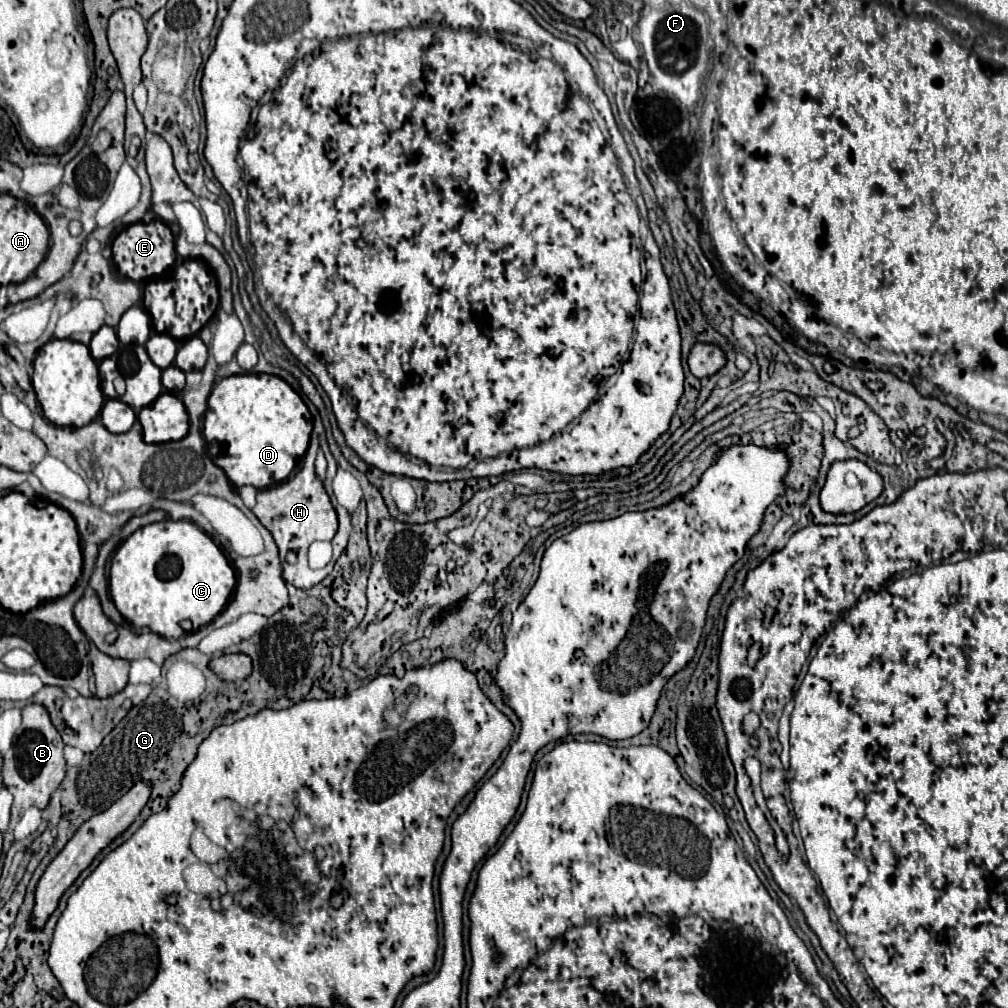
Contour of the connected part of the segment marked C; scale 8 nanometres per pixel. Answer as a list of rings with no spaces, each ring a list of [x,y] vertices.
[[[163,520],[153,522],[137,532],[133,532],[129,538],[121,542],[117,552],[113,554],[111,568],[109,568],[109,590],[113,596],[113,602],[117,610],[137,628],[151,628],[153,632],[165,636],[165,638],[181,638],[185,630],[181,628],[183,620],[193,622],[193,630],[199,630],[201,626],[215,620],[215,616],[227,606],[233,590],[237,584],[235,568],[227,560],[225,552],[213,542],[209,534],[199,530],[189,520]]]

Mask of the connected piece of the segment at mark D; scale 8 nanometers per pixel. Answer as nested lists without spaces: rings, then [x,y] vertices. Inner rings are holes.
[[[237,374],[223,378],[215,384],[203,422],[203,436],[207,442],[207,452],[213,462],[225,470],[227,478],[239,488],[251,484],[255,488],[273,488],[287,480],[299,456],[305,454],[311,434],[311,412],[303,398],[283,380],[271,374]]]

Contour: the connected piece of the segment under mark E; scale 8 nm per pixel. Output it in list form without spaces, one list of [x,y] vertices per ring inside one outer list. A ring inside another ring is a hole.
[[[151,220],[151,222],[135,222],[127,226],[113,242],[113,260],[121,274],[129,276],[129,280],[149,280],[159,274],[163,274],[177,258],[175,254],[175,242],[169,226],[163,220]]]

